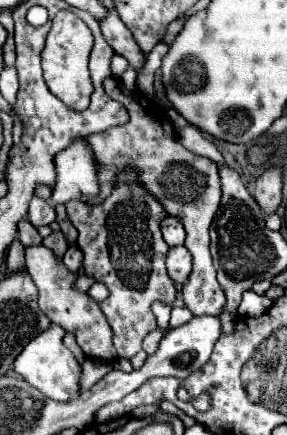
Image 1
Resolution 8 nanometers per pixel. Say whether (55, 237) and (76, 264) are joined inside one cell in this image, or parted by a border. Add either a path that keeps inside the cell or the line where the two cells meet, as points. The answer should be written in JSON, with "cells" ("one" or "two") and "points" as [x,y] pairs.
{"cells":"two","points":[[62,259],[63,255],[65,254],[65,251],[68,249],[68,243]]}

